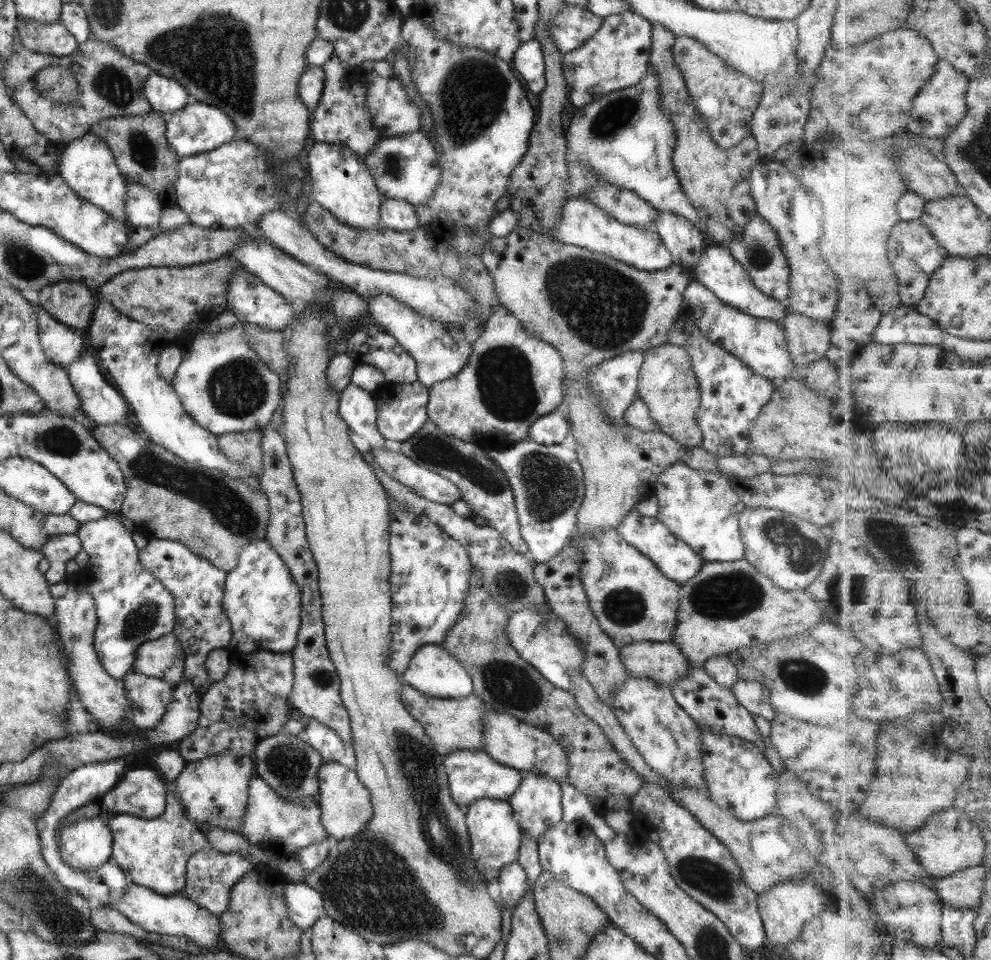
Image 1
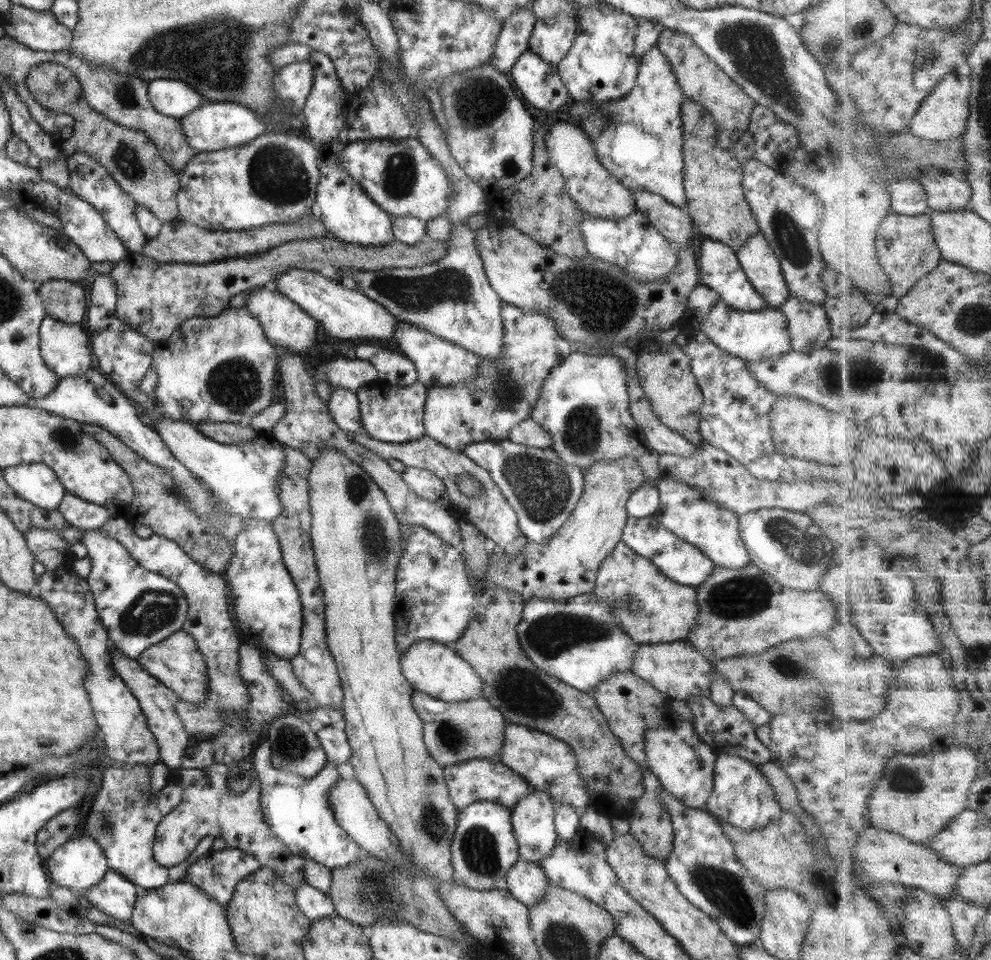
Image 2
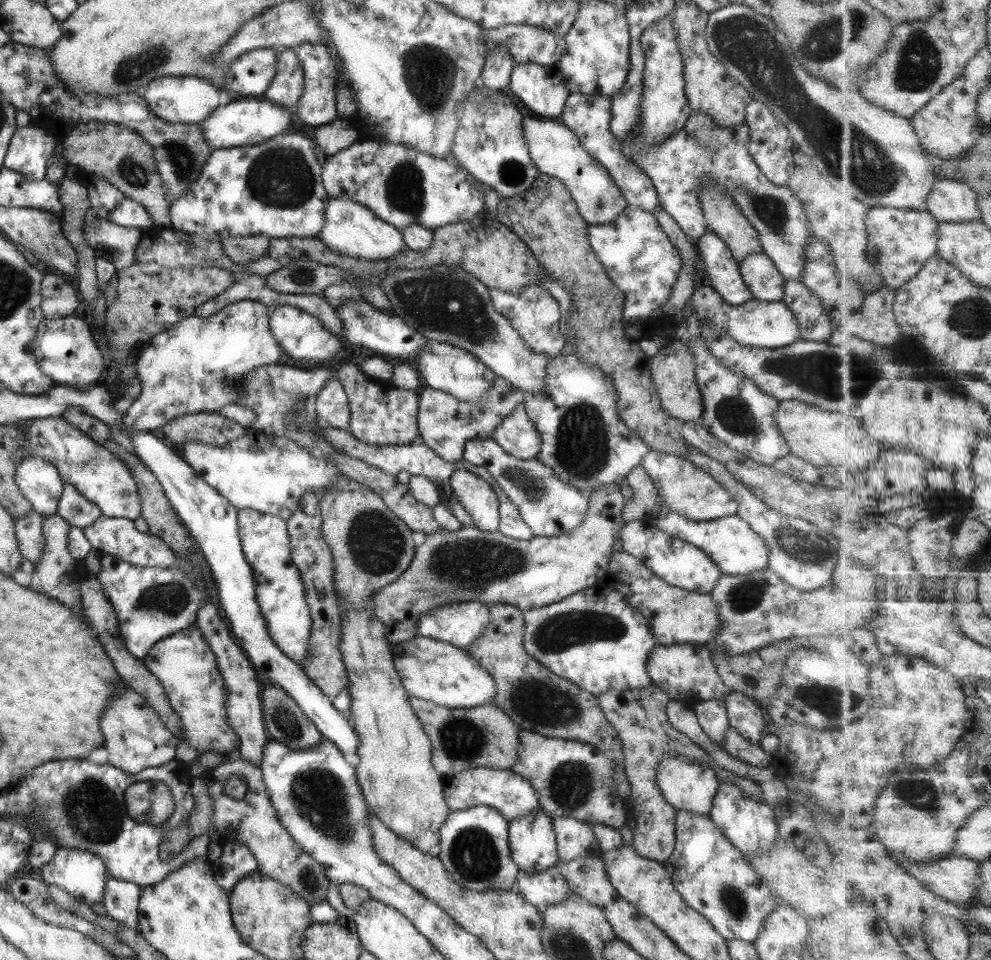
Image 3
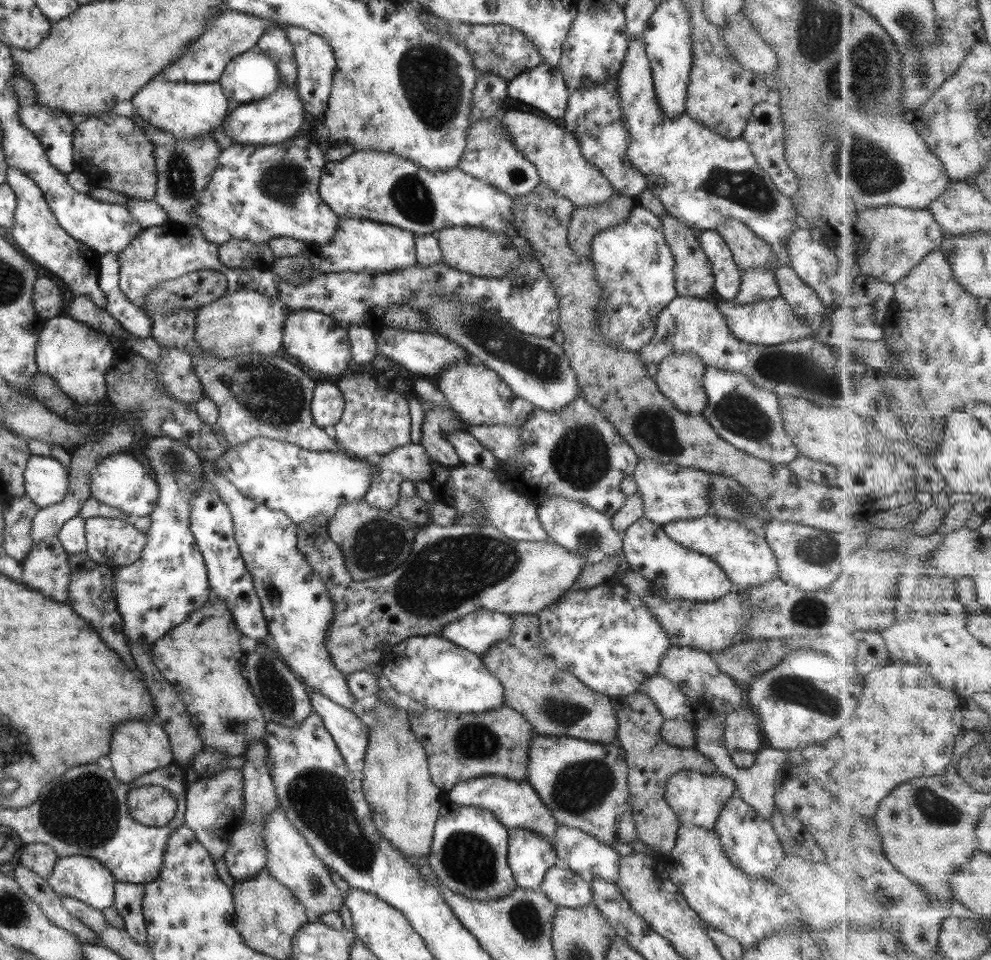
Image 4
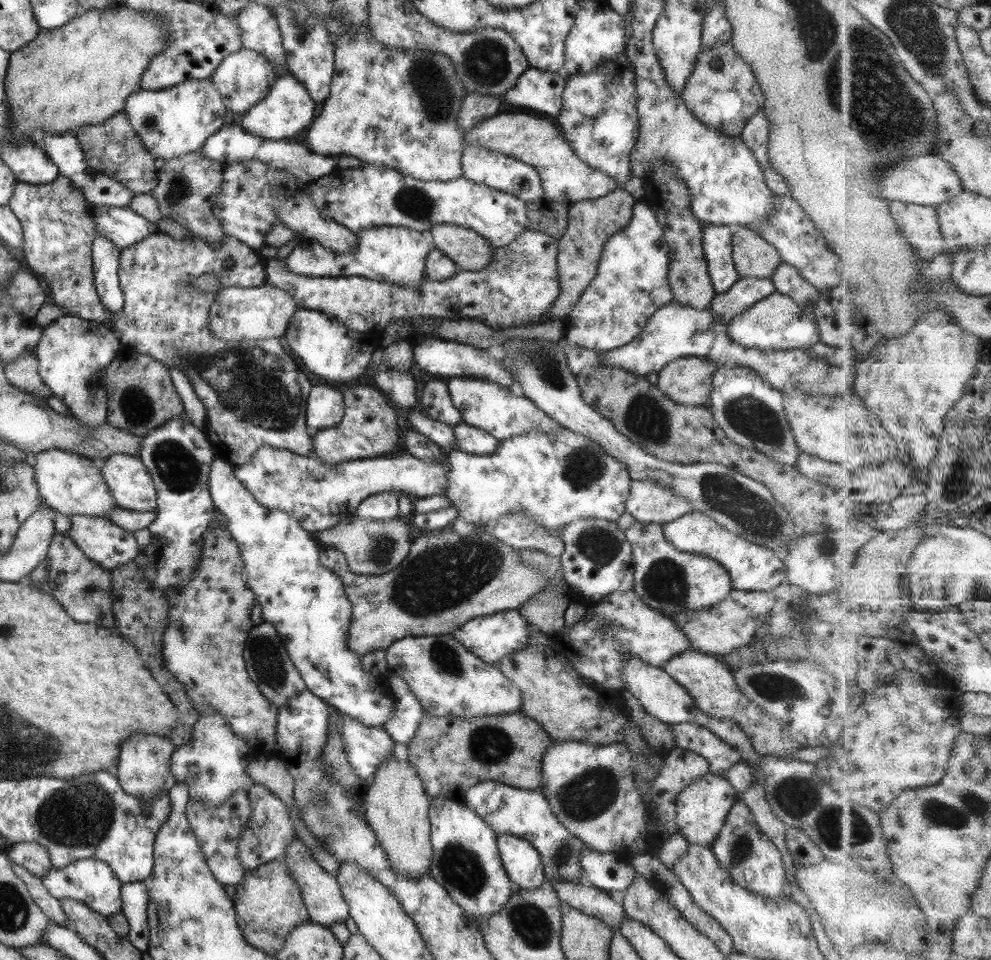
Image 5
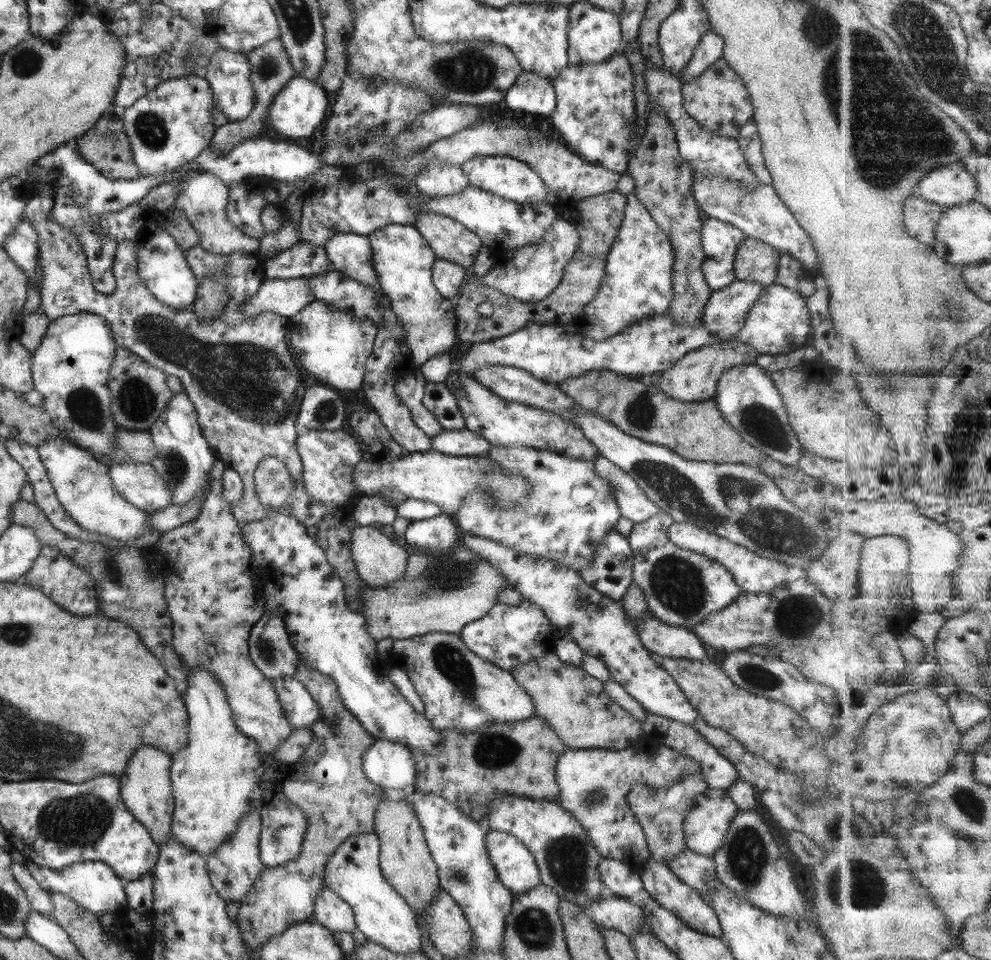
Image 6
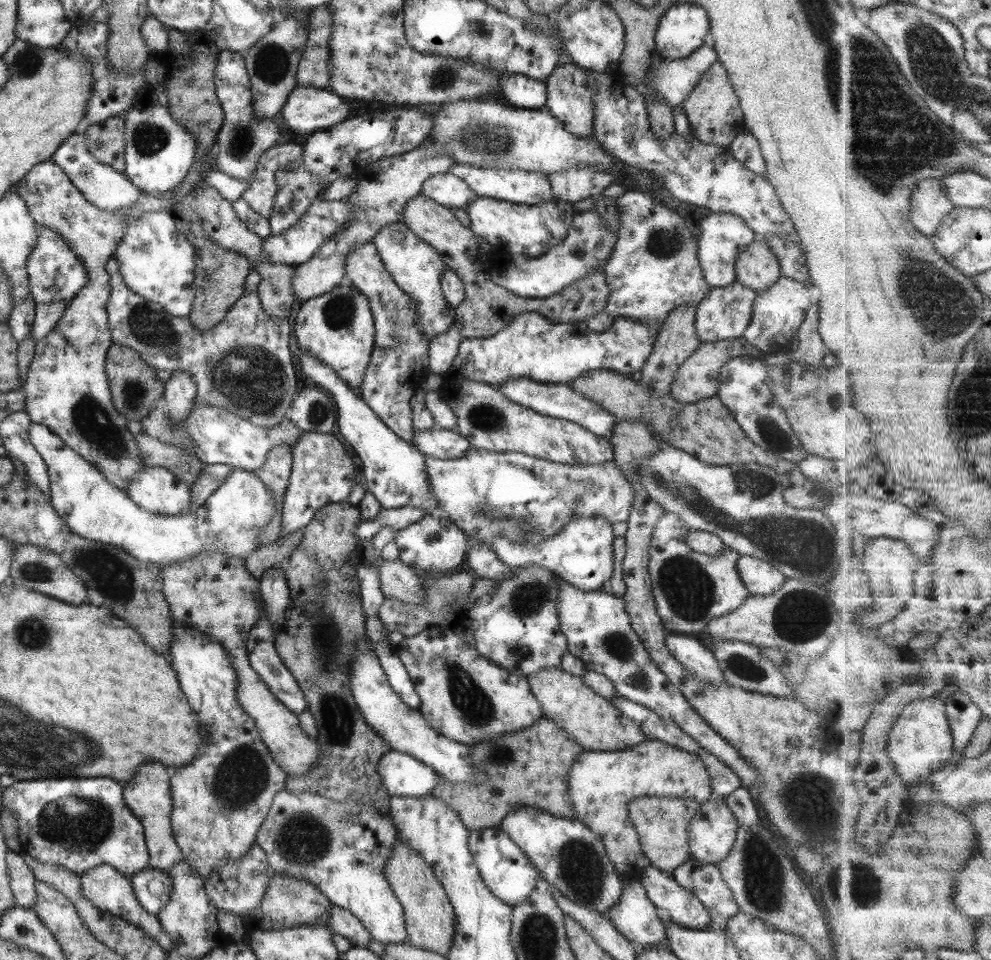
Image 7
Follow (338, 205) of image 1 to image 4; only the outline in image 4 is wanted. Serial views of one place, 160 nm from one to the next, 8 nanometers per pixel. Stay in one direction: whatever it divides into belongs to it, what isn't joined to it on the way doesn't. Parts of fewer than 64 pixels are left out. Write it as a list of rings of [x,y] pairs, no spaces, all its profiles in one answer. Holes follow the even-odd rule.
[[[338,218],[337,231],[331,242],[309,244],[304,255],[316,274],[321,275],[340,272],[381,274],[416,264],[415,238],[407,230],[358,218]]]

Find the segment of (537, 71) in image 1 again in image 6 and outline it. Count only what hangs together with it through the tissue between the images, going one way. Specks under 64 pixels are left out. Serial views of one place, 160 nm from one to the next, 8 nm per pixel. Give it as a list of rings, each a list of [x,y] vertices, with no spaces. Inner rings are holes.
[[[521,71],[505,91],[503,102],[508,109],[550,116],[557,104],[549,78]]]

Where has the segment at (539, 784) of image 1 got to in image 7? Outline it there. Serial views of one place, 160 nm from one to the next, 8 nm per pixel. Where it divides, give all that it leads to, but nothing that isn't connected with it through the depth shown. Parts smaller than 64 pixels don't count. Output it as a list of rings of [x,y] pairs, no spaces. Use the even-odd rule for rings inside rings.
[[[498,827],[468,831],[467,851],[488,892],[511,907],[523,902],[537,885],[537,869],[519,851],[518,846],[507,836],[507,833]]]

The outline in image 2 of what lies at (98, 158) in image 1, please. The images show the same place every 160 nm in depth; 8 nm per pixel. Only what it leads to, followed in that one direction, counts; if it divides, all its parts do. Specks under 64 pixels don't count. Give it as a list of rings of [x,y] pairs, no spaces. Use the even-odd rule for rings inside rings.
[[[71,154],[65,160],[68,171],[69,188],[75,196],[92,204],[109,229],[119,238],[123,246],[131,253],[141,253],[146,238],[140,232],[135,214],[136,202],[117,183],[107,175],[107,171],[85,154]]]

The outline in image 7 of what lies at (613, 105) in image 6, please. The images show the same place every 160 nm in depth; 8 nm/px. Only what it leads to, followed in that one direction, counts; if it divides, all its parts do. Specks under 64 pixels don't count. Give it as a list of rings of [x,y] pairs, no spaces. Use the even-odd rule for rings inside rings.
[[[564,64],[555,67],[544,80],[546,86],[546,102],[544,110],[551,114],[557,122],[563,124],[563,128],[575,138],[587,138],[593,134],[591,122],[593,122],[593,92],[588,83],[586,71],[573,64]]]

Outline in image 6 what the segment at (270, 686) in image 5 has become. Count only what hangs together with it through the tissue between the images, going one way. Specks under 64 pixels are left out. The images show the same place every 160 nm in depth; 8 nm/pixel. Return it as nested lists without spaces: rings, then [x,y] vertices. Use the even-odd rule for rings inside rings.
[[[264,610],[260,620],[251,627],[248,637],[248,655],[255,668],[271,682],[277,677],[293,676],[298,659],[298,655],[289,643],[283,620],[269,610]]]

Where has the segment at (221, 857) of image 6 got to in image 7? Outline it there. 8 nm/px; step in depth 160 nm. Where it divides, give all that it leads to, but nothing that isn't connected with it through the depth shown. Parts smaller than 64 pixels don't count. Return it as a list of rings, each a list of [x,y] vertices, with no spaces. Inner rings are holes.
[[[254,844],[243,857],[216,868],[204,882],[204,891],[217,910],[231,912],[231,914],[239,916],[246,924],[249,913],[261,904],[271,874],[263,850]]]

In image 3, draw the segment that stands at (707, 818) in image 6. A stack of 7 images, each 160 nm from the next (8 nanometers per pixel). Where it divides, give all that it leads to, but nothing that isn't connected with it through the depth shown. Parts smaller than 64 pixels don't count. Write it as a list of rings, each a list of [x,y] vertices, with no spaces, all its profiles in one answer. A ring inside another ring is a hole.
[[[672,754],[664,758],[656,768],[656,785],[667,804],[670,804],[676,811],[685,810],[699,816],[709,817],[718,783],[714,770],[711,770],[706,762],[688,760],[684,756]]]

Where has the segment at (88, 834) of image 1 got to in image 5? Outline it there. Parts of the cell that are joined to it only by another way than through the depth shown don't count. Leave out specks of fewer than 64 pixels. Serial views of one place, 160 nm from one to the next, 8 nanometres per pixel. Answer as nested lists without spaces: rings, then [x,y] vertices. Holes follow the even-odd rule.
[[[83,858],[69,863],[63,868],[51,868],[40,879],[48,893],[57,900],[70,898],[79,901],[89,910],[102,915],[113,914],[121,909],[120,886],[122,883],[103,862]]]

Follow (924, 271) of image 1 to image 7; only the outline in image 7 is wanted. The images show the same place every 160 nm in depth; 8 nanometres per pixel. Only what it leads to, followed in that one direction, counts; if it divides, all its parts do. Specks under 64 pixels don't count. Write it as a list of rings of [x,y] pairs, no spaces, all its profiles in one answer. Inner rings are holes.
[[[938,178],[923,179],[911,197],[910,219],[915,228],[929,238],[938,233],[939,225],[956,207],[948,197],[946,184]]]

